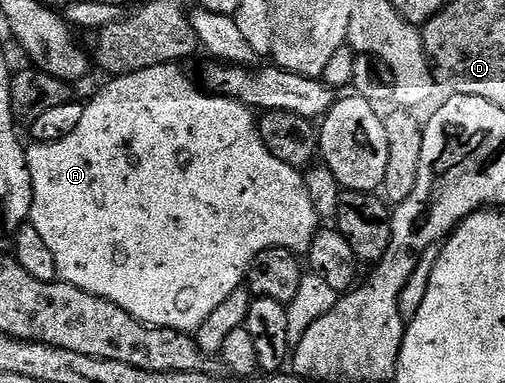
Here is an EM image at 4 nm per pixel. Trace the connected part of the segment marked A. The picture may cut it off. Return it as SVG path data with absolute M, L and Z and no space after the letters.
M176 62L159 64L141 72L131 72L128 76L118 76L109 79L107 81L109 84L92 101L87 101L84 104L82 122L78 122L76 129L70 134L66 134L66 138L62 138L58 142L50 142L49 144L32 142L27 145L26 151L28 154L28 169L32 179L32 214L30 222L34 226L34 230L38 230L40 237L46 241L46 247L49 248L50 254L54 254L54 266L58 266L59 279L65 284L72 284L78 290L86 290L98 298L106 298L110 302L114 302L114 306L126 310L126 314L130 314L135 320L141 320L144 324L150 324L154 328L173 328L179 332L192 334L195 333L197 328L202 326L202 322L206 322L206 318L210 318L210 314L214 314L214 310L218 310L218 306L222 306L222 301L227 296L234 294L234 290L245 283L250 262L254 262L254 258L258 258L258 254L262 254L262 250L267 248L289 248L289 250L297 254L307 253L308 247L312 245L312 240L316 237L318 231L318 217L314 210L314 202L304 185L303 175L297 169L286 166L286 162L278 162L278 158L274 158L274 154L270 154L270 150L266 150L266 146L260 137L258 120L254 115L253 109L246 107L239 100L231 100L228 96L214 96L211 92L198 86L198 84L196 88L195 82L180 68L183 67Z

